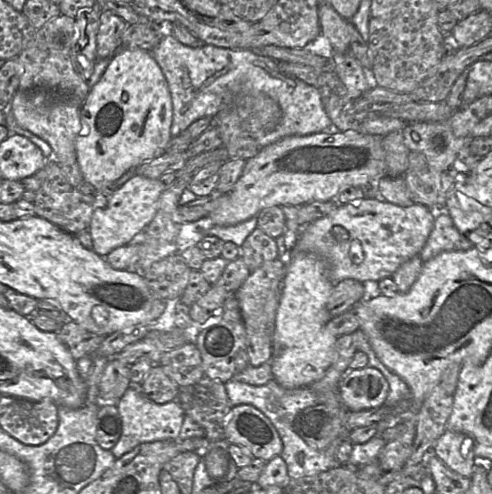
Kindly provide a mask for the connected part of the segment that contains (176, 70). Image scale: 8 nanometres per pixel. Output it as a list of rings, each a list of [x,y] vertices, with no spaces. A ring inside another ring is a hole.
[[[171,34],[162,36],[159,44],[149,52],[161,67],[171,94],[172,137],[178,136],[201,117],[213,117],[236,99],[258,93],[273,98],[282,110],[280,122],[266,135],[255,139],[260,150],[288,136],[339,131],[325,112],[319,89],[281,70],[277,60],[251,49],[229,49],[210,44],[192,48]]]

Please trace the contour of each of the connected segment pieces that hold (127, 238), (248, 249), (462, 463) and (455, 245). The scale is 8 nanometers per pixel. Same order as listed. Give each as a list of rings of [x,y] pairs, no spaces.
[[[134,175],[122,187],[114,193],[107,201],[106,206],[97,208],[92,216],[90,227],[88,229],[93,240],[93,251],[106,258],[106,256],[115,248],[131,243],[144,229],[150,224],[156,215],[160,197],[164,187],[159,179],[152,179],[142,175]]]
[[[256,227],[241,246],[240,256],[252,272],[264,263],[279,258],[276,239]]]
[[[446,430],[433,445],[437,457],[452,471],[471,478],[474,465],[474,441],[467,434]]]
[[[443,211],[435,217],[434,227],[419,256],[422,263],[442,252],[467,251],[472,243],[455,227],[450,215]]]

